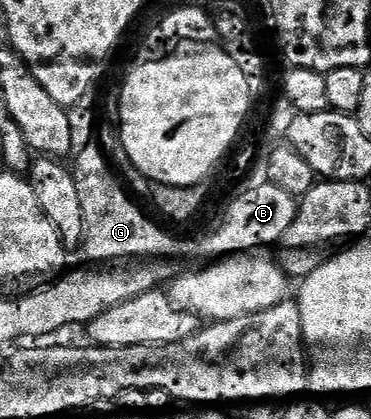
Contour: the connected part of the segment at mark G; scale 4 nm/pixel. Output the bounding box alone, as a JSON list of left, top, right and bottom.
[71,142,182,263]

